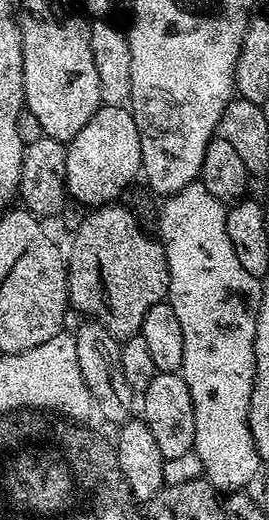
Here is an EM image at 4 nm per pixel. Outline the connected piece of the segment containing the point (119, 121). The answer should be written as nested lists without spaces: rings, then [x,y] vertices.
[[[105,106],[90,116],[86,128],[66,146],[66,194],[85,208],[115,203],[116,198],[141,173],[142,144],[138,124],[128,106]]]

